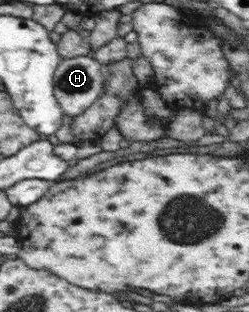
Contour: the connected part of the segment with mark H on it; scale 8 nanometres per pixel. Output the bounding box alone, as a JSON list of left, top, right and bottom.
[53,54,102,115]

